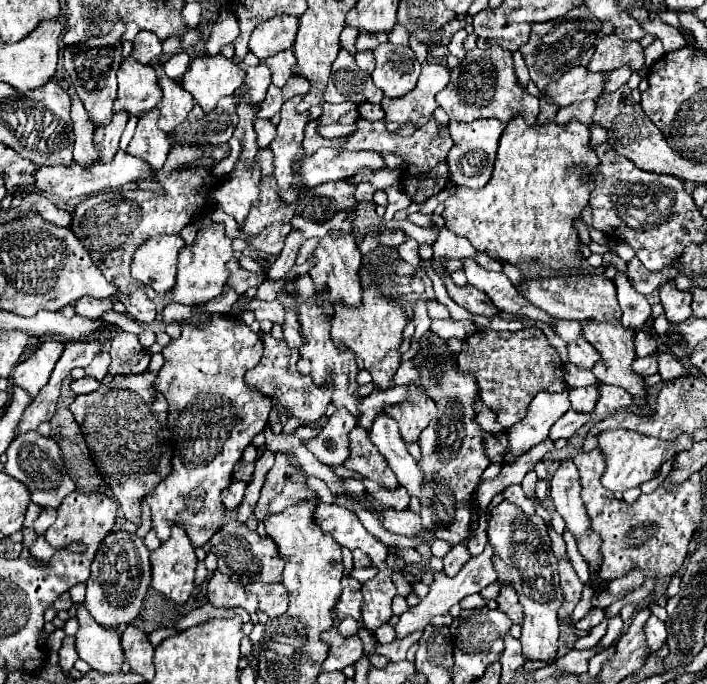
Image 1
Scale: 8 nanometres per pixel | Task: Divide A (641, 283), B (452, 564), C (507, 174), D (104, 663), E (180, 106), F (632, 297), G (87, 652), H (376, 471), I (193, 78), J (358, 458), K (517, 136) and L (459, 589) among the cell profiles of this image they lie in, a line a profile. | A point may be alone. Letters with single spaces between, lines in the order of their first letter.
A
B
C K
D G
E
F
H J
I
L

